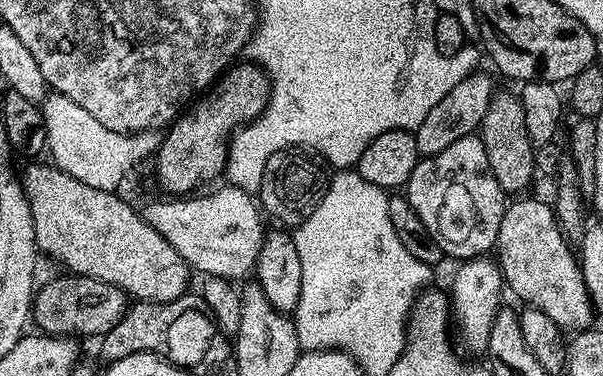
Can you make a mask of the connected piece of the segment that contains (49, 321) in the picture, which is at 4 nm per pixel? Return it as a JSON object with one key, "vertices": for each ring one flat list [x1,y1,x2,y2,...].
{"vertices":[[63,273,60,279,51,279,41,287,34,292,33,323,44,335,108,335,113,325,123,320,129,306,129,296,122,288,84,275]]}

